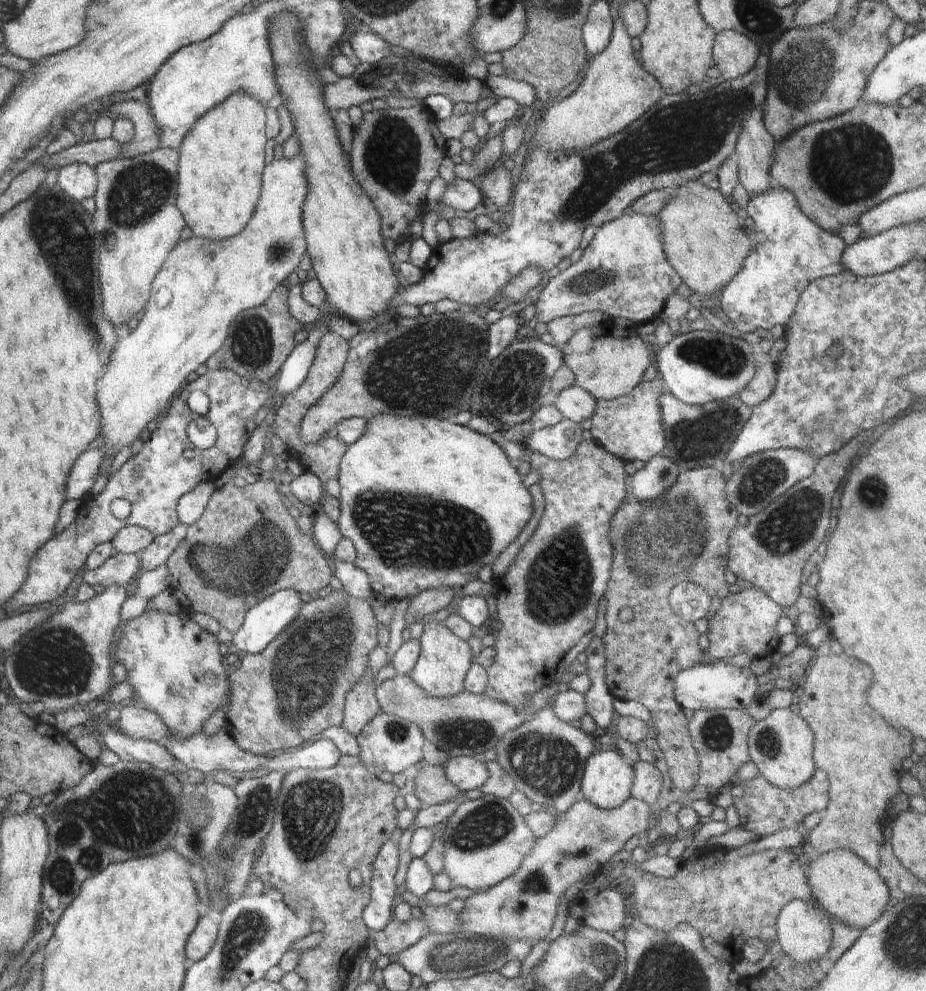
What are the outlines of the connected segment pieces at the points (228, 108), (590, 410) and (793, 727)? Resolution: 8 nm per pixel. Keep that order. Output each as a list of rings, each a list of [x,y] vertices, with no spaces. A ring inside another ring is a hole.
[[[235,93],[227,100],[224,100],[219,106],[212,108],[203,118],[200,118],[192,131],[184,137],[184,141],[179,149],[179,162],[177,165],[177,208],[184,218],[185,226],[193,231],[194,236],[210,241],[222,241],[237,236],[246,228],[248,222],[252,219],[255,207],[261,196],[261,181],[265,168],[265,145],[267,142],[265,136],[265,108],[262,104],[249,98],[246,94]]]
[[[576,384],[560,392],[552,400],[552,404],[558,408],[563,418],[578,425],[594,415],[597,402],[586,390],[579,388]]]
[[[795,708],[773,709],[767,718],[755,721],[750,730],[747,739],[749,758],[758,767],[759,774],[771,784],[782,789],[796,789],[814,774],[816,768],[812,762],[812,740],[810,726]]]

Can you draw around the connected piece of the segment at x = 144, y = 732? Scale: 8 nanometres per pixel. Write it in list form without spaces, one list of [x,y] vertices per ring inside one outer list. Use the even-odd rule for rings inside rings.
[[[139,704],[119,706],[120,718],[116,728],[133,739],[145,739],[154,743],[166,740],[171,734],[166,723],[154,711]]]

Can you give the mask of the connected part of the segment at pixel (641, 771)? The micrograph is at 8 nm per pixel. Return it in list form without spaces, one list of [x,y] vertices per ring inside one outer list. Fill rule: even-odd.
[[[639,761],[632,762],[634,781],[631,789],[631,797],[641,799],[648,806],[654,806],[664,784],[667,782],[663,775],[650,764]]]

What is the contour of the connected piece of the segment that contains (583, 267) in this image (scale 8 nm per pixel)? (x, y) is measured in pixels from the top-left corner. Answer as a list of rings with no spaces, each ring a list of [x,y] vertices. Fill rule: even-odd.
[[[630,207],[618,219],[598,227],[592,242],[580,256],[580,261],[572,264],[562,273],[553,273],[545,280],[545,288],[541,291],[540,299],[535,304],[535,316],[538,317],[538,321],[548,323],[562,316],[599,311],[608,315],[610,319],[613,317],[628,319],[636,327],[661,317],[668,298],[683,282],[668,263],[664,234],[663,223],[658,215],[636,213]]]

